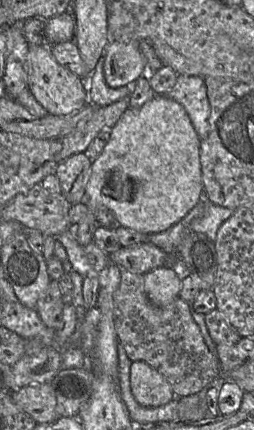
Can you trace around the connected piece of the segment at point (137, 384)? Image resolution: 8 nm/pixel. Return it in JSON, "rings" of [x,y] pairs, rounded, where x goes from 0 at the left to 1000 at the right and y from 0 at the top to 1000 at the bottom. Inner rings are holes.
{"rings":[[[563,840],[520,842],[512,900],[539,937],[579,949],[650,942],[689,926],[654,881]]]}

